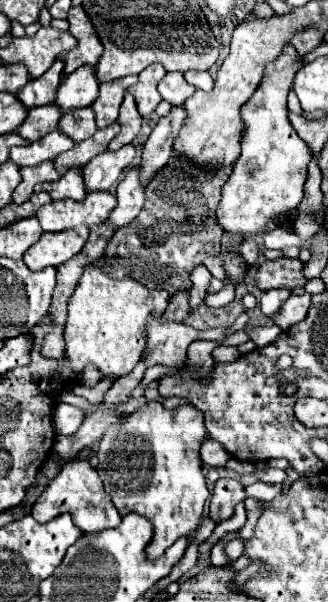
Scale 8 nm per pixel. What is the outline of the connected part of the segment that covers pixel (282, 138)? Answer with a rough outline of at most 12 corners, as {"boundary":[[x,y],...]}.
{"boundary":[[286,46],[240,108],[244,132],[216,208],[232,238],[302,200],[312,150],[286,96]]}

